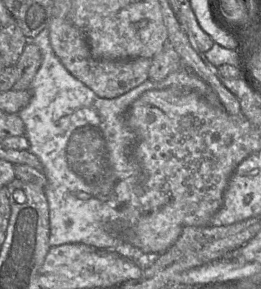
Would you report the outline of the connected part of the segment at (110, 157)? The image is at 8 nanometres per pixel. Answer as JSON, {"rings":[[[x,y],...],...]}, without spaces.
{"rings":[[[44,28],[36,37],[28,39],[28,42],[39,47],[42,63],[31,83],[30,102],[18,115],[25,125],[29,151],[38,157],[47,178],[44,191],[49,204],[50,246],[80,243],[99,250],[113,251],[118,243],[126,241],[117,232],[134,224],[141,213],[143,172],[134,156],[135,134],[125,121],[131,104],[146,91],[169,87],[188,88],[216,107],[222,107],[222,104],[211,86],[184,66],[160,82],[147,79],[125,94],[115,98],[101,98],[64,67],[52,49],[48,28]]]}

